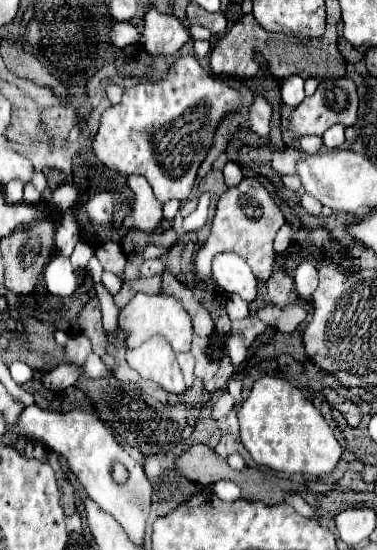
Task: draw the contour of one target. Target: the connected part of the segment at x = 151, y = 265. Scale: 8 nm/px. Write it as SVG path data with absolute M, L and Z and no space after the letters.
M159 258L147 260L141 268L141 276L153 276L153 274L163 274L165 272L165 264Z

